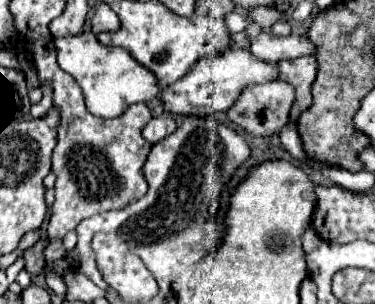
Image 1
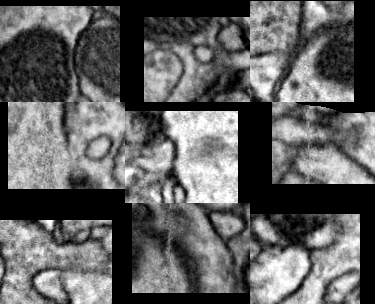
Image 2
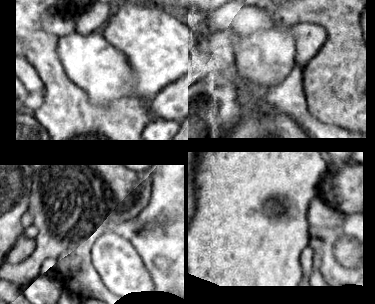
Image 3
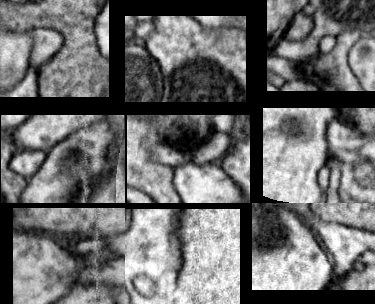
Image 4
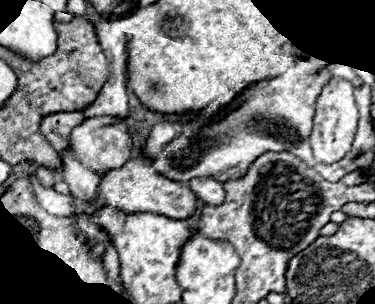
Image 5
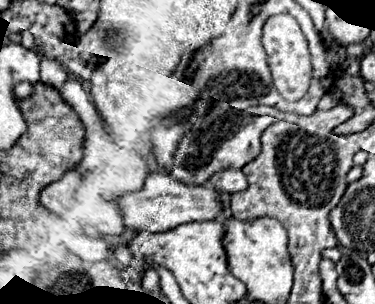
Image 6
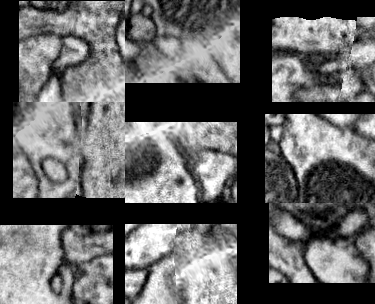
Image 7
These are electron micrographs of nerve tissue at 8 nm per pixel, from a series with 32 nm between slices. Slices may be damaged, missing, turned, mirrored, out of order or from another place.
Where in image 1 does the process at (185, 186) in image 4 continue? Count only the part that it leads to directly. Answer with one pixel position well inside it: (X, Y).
(112, 81)

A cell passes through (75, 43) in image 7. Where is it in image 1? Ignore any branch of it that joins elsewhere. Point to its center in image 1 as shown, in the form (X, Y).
(302, 72)

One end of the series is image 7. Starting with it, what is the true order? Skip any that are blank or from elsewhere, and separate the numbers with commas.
7, 2, 4, 3, 5, 6, 1

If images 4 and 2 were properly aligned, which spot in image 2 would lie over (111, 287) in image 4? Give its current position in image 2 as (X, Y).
(293, 145)

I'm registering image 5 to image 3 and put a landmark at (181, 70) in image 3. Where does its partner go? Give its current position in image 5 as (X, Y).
(150, 219)

